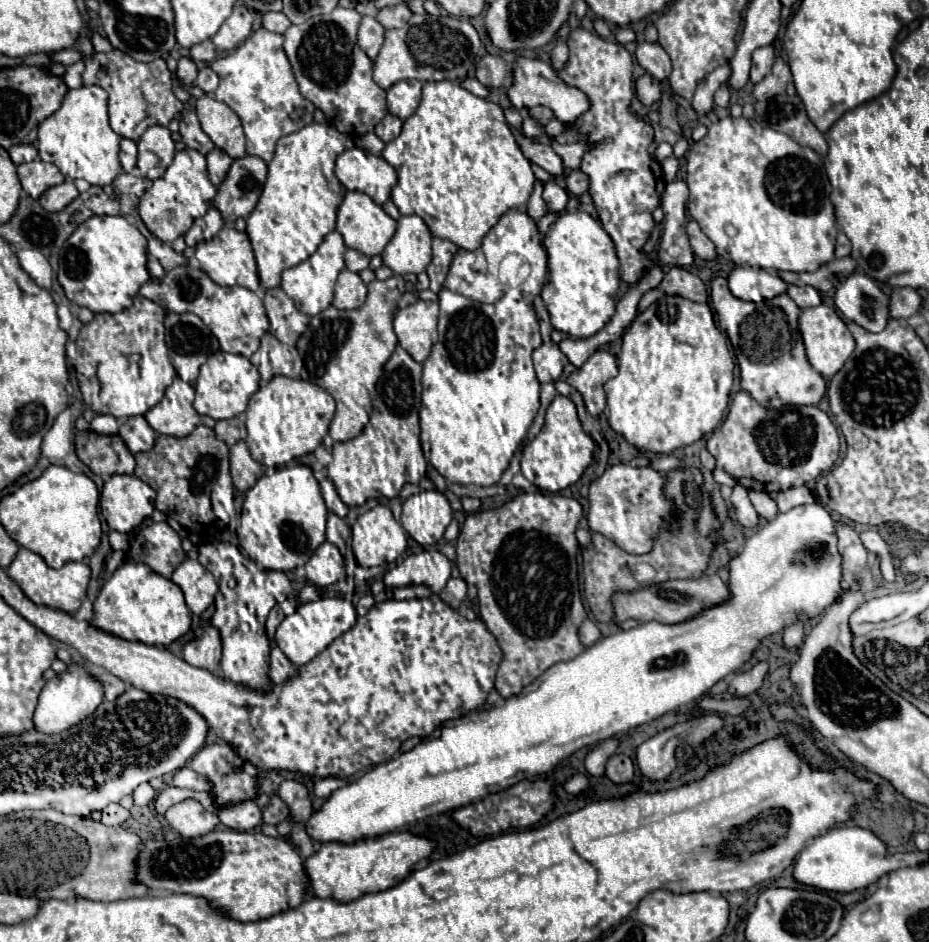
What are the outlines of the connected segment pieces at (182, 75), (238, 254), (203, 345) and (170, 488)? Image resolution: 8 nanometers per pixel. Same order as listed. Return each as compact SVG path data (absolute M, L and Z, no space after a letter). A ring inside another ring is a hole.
M180 58L178 60L178 70L176 70L176 76L182 84L190 86L194 80L196 80L196 74L198 74L198 68L196 64L190 60L190 58Z
M226 226L210 242L198 244L196 246L196 260L200 262L200 270L206 272L220 286L244 286L252 292L260 290L260 278L258 278L258 268L256 268L250 240L244 232L238 232L236 228Z
M166 314L166 346L178 376L190 384L196 382L204 360L218 350L210 328L196 314Z
M198 426L186 438L158 436L156 444L148 452L140 452L136 458L134 474L156 490L156 508L174 518L186 530L200 534L212 532L218 526L229 526L237 516L234 509L234 485L228 466L228 446L216 438L212 428ZM218 519L225 519L220 522Z

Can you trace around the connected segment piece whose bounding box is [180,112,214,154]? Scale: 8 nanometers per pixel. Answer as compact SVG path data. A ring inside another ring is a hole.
M184 112L182 114L182 120L180 120L180 136L182 136L182 142L188 148L198 150L200 154L206 154L206 152L210 152L214 148L214 144L210 142L210 138L200 128L200 122L198 122L198 118L196 118L194 112Z

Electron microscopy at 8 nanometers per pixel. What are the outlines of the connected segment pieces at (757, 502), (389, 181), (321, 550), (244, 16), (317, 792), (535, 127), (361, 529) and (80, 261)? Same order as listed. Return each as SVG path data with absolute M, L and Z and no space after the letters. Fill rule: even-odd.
M750 490L750 502L754 504L756 512L766 518L766 520L772 520L776 514L778 514L778 508L776 508L776 502L768 496L768 492L758 492L758 490Z
M362 148L344 150L338 156L336 178L346 190L364 192L380 206L396 186L396 170L382 156L374 156Z
M330 542L320 544L304 568L306 568L306 578L320 588L338 582L346 574L344 558L342 558L340 550Z
M234 6L230 18L220 26L220 30L212 36L212 42L218 52L228 52L240 46L252 32L254 16L246 6Z
M322 778L322 780L316 780L314 782L314 788L312 788L312 794L316 798L328 798L336 788L344 786L346 782L340 780L340 778Z
M524 114L522 132L524 132L524 136L528 136L528 138L534 138L534 136L542 134L542 132L544 132L544 128L542 128L542 126L540 126L536 120L532 120L528 114Z
M388 506L368 510L352 526L351 549L357 567L392 564L406 548L407 534Z
M92 216L76 228L60 252L58 282L66 298L92 312L114 314L128 308L148 280L146 238L124 216Z

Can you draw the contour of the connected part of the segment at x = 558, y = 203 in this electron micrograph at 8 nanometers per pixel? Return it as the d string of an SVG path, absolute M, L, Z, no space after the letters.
M546 182L542 198L550 212L562 212L568 202L568 192L558 182Z

